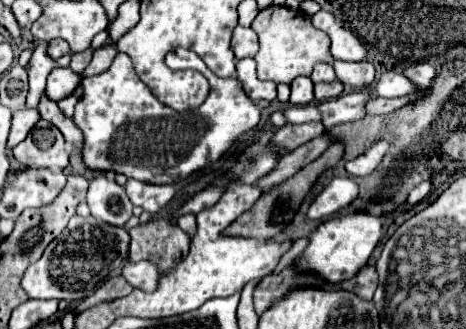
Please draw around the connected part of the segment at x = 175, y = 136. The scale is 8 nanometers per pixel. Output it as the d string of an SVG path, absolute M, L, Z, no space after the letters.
M188 49L170 51L166 63L170 69L196 69L208 79L210 95L204 105L196 111L178 113L160 103L140 81L126 53L118 53L104 73L82 81L84 95L76 105L72 121L84 135L82 161L88 169L114 171L152 185L172 185L222 159L236 139L258 127L262 113L244 95L238 79L214 75L204 61Z

